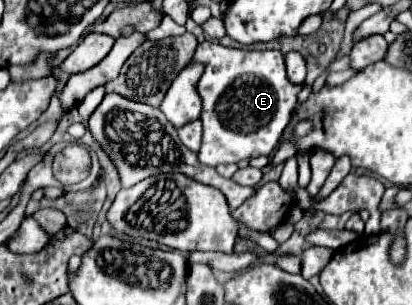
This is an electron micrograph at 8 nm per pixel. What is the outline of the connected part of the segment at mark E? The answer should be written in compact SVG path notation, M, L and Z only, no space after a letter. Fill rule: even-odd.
M203 42L191 62L203 64L205 72L197 82L203 100L203 144L199 162L217 166L227 162L269 156L283 136L301 92L301 84L291 84L285 70L285 58L279 50L243 50L227 48L217 42Z

